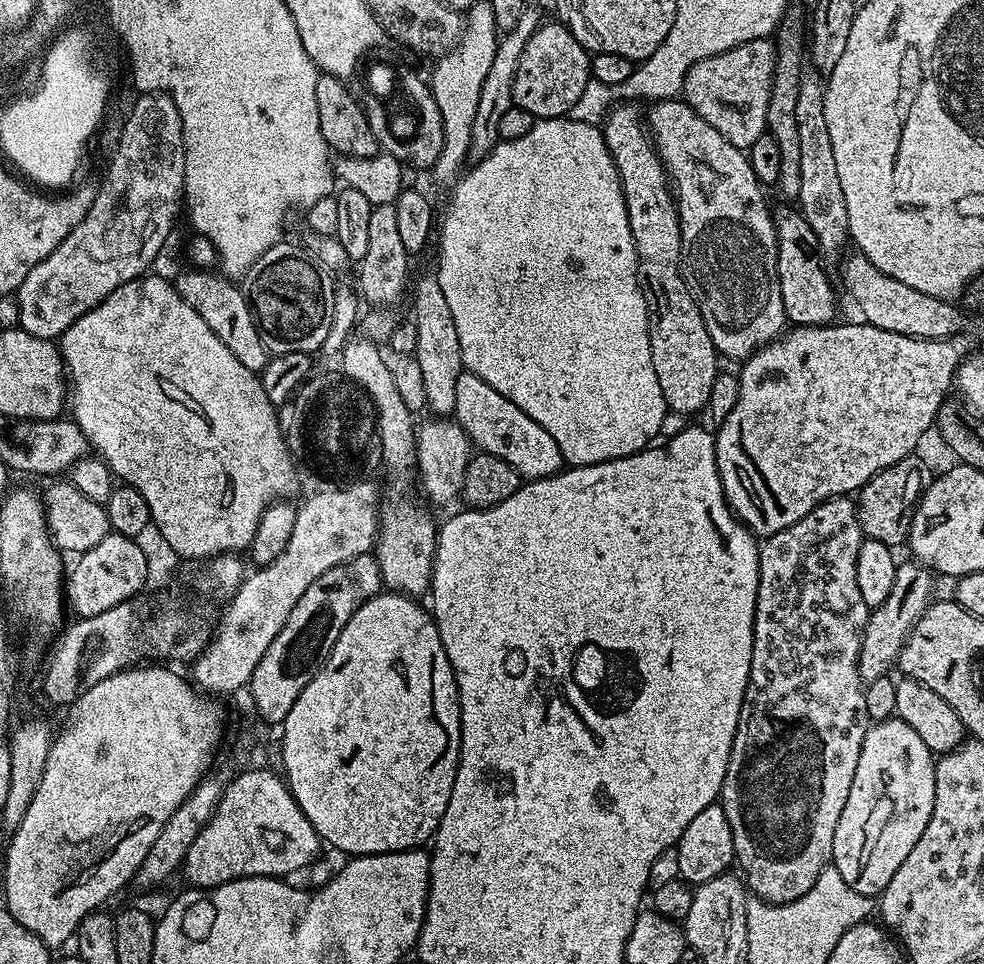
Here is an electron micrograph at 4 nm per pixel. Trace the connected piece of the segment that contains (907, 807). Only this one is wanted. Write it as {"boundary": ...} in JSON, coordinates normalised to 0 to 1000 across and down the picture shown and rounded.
{"boundary":[[[913,745],[887,750],[879,758],[876,778],[872,782],[872,799],[868,799],[868,811],[864,811],[864,828],[856,836],[856,849],[848,857],[848,878],[845,899],[860,911],[860,919],[872,923],[872,927],[893,930],[900,923],[904,911],[913,907],[913,898],[921,894],[921,886],[929,882],[945,844],[949,840],[949,782],[933,766],[931,758]]]}

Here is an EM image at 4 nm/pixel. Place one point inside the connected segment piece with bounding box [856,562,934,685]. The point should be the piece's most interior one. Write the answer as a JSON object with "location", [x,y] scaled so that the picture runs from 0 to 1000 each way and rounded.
{"location":[902,649]}

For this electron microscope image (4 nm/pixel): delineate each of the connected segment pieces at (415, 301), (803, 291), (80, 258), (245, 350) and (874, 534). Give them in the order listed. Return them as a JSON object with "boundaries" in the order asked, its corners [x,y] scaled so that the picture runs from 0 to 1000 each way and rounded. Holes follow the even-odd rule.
{"boundaries":[[[[442,284],[422,287],[419,303],[418,331],[425,342],[425,359],[421,366],[429,392],[433,395],[434,426],[447,434],[455,434],[463,426],[461,400],[465,400],[467,387],[473,385],[470,376],[470,359],[465,359],[465,341],[457,326],[457,316],[449,305],[449,297]],[[423,295],[423,300],[422,299]],[[420,302],[420,303],[419,303]]],[[[805,214],[797,215],[801,216],[788,217],[787,227],[791,255],[791,290],[795,297],[795,317],[800,335],[818,340],[828,336],[845,336],[851,331],[850,303],[841,291],[831,247],[812,218]]],[[[143,95],[137,101],[134,113],[122,133],[122,142],[118,145],[118,155],[114,158],[114,167],[110,170],[110,184],[106,195],[98,195],[93,213],[88,222],[67,243],[67,247],[46,270],[39,272],[30,284],[20,294],[14,306],[18,309],[20,339],[44,353],[56,354],[65,348],[69,339],[83,326],[96,322],[120,297],[133,290],[139,290],[151,281],[150,278],[163,266],[175,235],[179,232],[179,223],[184,223],[187,207],[187,140],[185,122],[181,110],[171,101],[170,95]]],[[[190,281],[183,287],[178,287],[177,294],[181,305],[186,307],[189,313],[193,313],[193,317],[197,317],[201,326],[205,326],[205,334],[209,334],[209,338],[213,338],[213,342],[217,342],[217,346],[222,346],[226,355],[230,355],[234,367],[238,367],[238,371],[242,371],[242,376],[246,376],[250,384],[261,388],[267,387],[268,381],[272,379],[274,366],[264,350],[266,340],[265,337],[260,337],[263,335],[261,329],[256,327],[256,316],[253,315],[251,306],[245,300],[243,303],[236,296],[239,294],[235,289],[218,281]]],[[[935,471],[917,475],[909,479],[909,483],[900,483],[900,488],[884,495],[872,511],[870,525],[874,548],[878,551],[879,557],[903,566],[918,565],[921,560],[921,536],[939,513],[940,505],[939,477]]]]}

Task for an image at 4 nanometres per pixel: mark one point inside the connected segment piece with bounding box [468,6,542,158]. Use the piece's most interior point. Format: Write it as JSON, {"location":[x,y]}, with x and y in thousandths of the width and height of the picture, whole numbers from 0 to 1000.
{"location":[505,92]}

